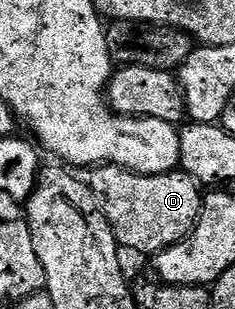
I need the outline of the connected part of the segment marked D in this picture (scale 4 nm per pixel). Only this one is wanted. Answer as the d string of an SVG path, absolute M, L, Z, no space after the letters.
M101 164L90 169L89 183L116 240L135 252L154 254L181 242L195 229L203 205L200 185L182 170L140 174L116 164Z

